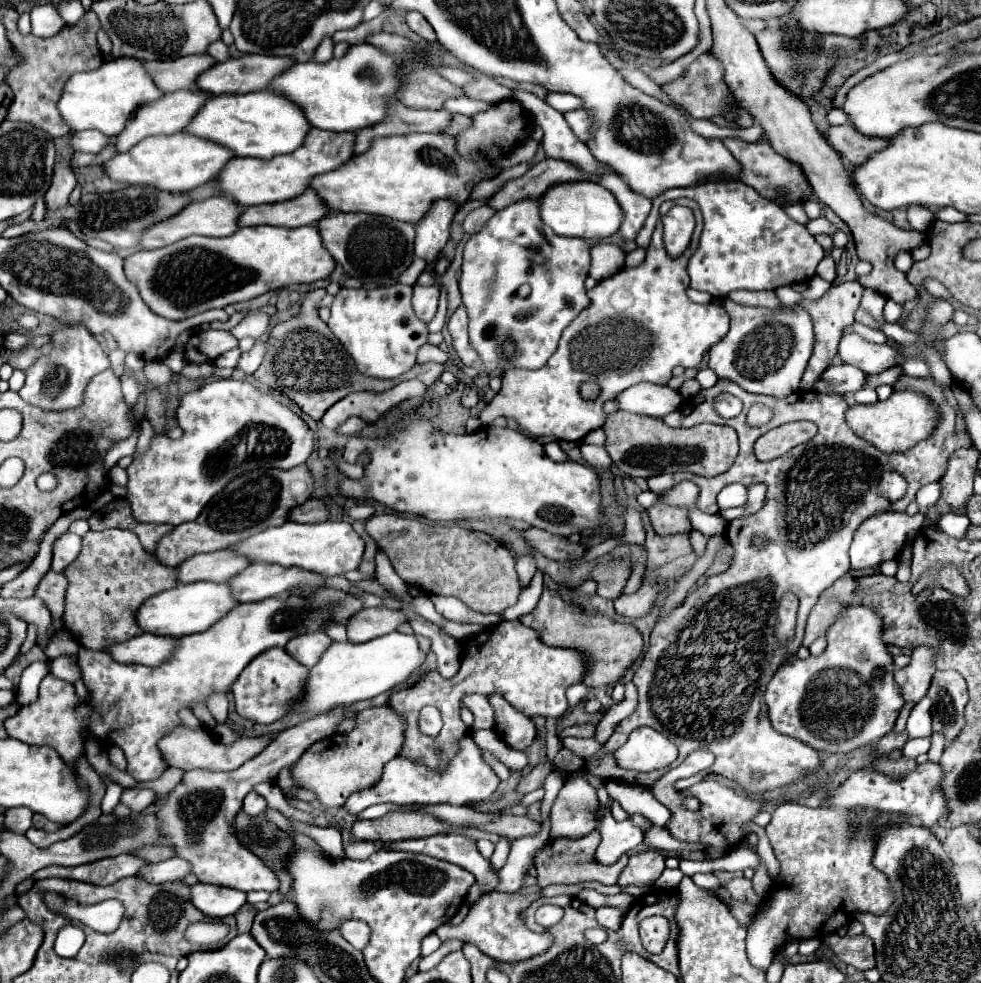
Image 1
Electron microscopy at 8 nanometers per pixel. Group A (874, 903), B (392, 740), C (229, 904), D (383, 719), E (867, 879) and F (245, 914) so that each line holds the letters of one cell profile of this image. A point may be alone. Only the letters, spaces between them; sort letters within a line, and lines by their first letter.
A E
B D
C
F

